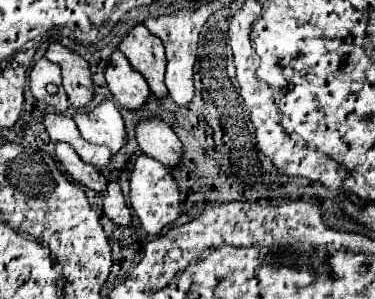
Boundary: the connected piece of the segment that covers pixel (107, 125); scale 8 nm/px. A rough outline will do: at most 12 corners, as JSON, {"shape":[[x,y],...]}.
{"shape":[[112,100],[74,116],[80,134],[116,154],[124,120]]}

